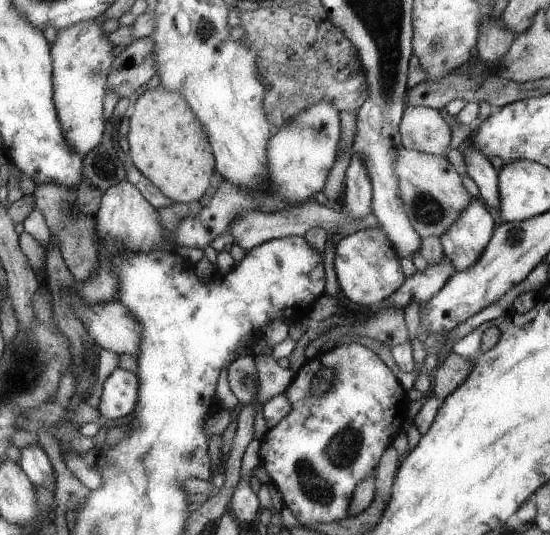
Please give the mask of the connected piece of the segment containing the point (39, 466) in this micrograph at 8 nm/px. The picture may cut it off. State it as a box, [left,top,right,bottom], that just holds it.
[18,446,56,490]

